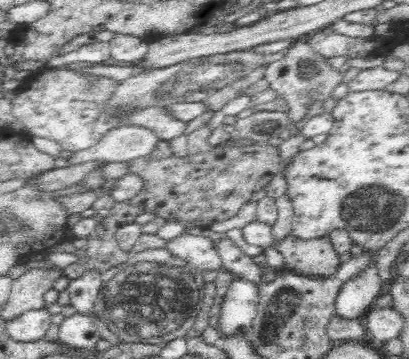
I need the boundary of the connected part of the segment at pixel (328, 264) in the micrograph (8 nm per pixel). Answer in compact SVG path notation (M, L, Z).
M291 234L283 239L281 243L273 245L283 256L283 266L277 269L277 273L291 271L322 278L332 275L341 264L340 255L332 248L329 236L303 241Z

